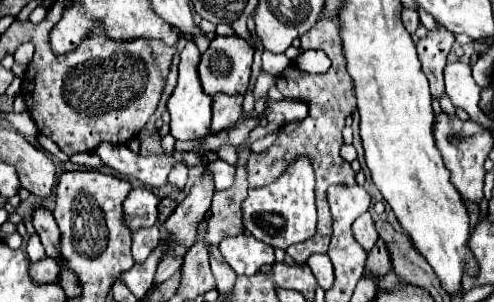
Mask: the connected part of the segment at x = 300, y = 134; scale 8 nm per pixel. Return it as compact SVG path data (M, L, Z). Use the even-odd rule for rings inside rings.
M325 18L319 20L311 30L307 30L307 34L301 36L301 48L323 50L331 60L331 68L325 74L307 74L307 72L299 70L295 64L291 64L277 78L277 88L285 98L307 102L309 104L309 116L305 120L301 120L301 122L291 122L291 124L281 126L281 132L279 132L279 138L275 140L275 144L269 146L265 154L249 156L249 162L247 162L249 186L251 188L267 186L275 178L279 178L279 174L283 174L283 170L297 156L309 158L309 162L313 166L313 172L315 172L315 202L317 202L317 232L307 242L289 246L285 250L295 262L305 262L313 254L325 254L327 252L331 232L333 232L331 230L331 212L329 212L329 204L327 204L327 188L331 184L355 186L353 168L349 166L349 162L345 162L339 156L339 148L343 144L341 130L345 126L345 118L349 114L353 114L353 110L357 108L353 82L351 82L351 76L347 74L347 68L345 68L343 40L339 38L339 26L335 22L331 22L331 20L325 20Z

